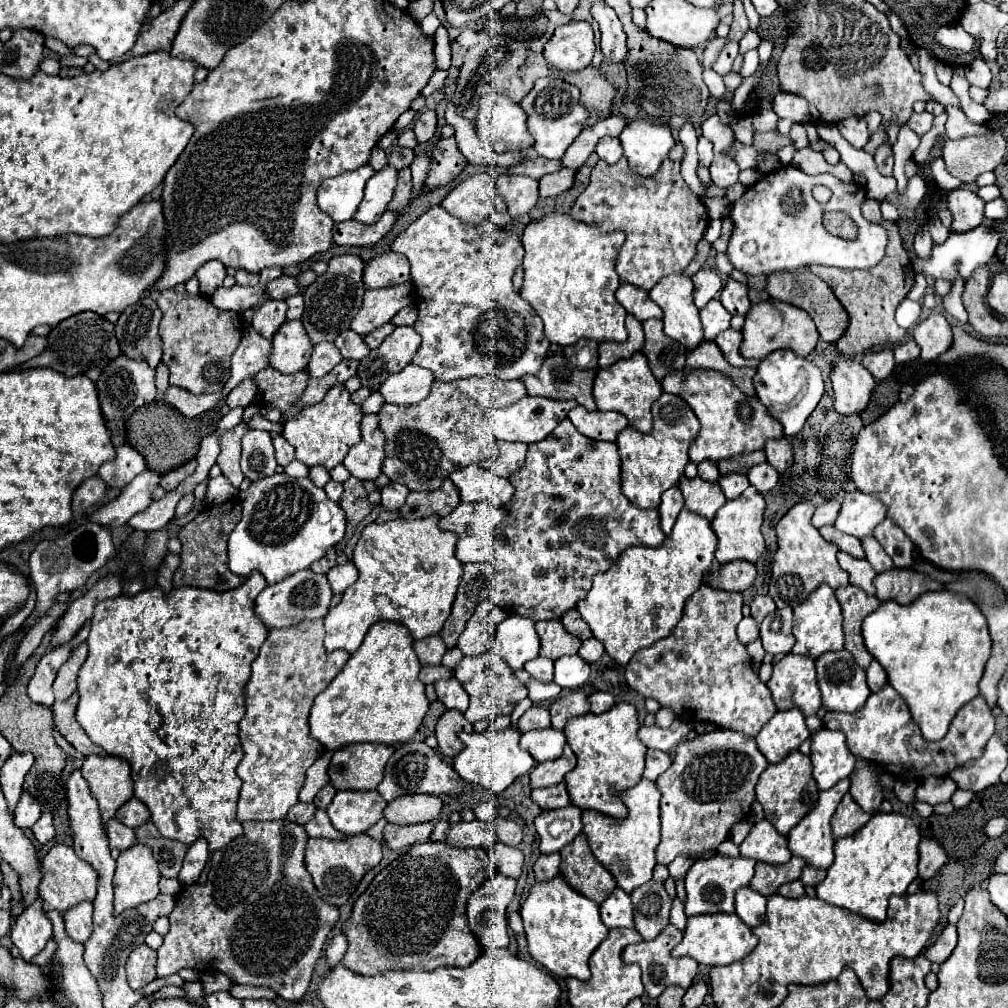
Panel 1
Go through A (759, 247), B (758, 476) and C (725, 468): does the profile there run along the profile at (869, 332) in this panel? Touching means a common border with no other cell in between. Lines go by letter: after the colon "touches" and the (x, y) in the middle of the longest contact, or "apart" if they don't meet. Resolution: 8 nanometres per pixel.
A: touches (861, 268)
B: apart
C: apart

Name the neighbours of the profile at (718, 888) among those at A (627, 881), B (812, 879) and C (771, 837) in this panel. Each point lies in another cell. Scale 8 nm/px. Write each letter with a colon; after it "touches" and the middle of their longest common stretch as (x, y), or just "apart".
A: apart
B: apart
C: touches (748, 858)

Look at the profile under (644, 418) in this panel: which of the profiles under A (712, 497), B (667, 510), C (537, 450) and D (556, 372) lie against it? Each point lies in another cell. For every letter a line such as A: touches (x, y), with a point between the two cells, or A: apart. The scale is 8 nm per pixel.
A: apart
B: apart
C: apart
D: touches (591, 390)

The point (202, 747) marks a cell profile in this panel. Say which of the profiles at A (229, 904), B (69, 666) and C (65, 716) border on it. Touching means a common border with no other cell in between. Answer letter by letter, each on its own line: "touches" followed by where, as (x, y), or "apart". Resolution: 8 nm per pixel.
A: touches (232, 839)
B: touches (81, 666)
C: touches (84, 730)

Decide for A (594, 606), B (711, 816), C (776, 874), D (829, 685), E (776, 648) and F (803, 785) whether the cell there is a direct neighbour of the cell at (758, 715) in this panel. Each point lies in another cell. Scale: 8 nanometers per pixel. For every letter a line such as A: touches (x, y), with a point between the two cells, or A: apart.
A: touches (669, 632)
B: touches (736, 731)
C: apart
D: apart
E: apart
F: apart

